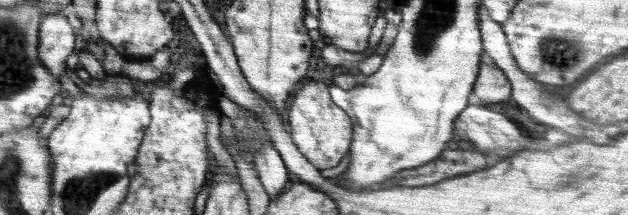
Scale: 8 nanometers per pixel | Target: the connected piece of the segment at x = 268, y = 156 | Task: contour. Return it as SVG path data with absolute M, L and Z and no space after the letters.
M268 143L266 147L263 147L260 151L252 151L256 152L253 155L255 157L252 161L255 170L257 171L257 175L263 188L266 190L266 193L269 195L270 199L278 197L284 191L284 187L286 187L286 183L288 183L288 168L284 165L282 156L273 149L271 143Z

